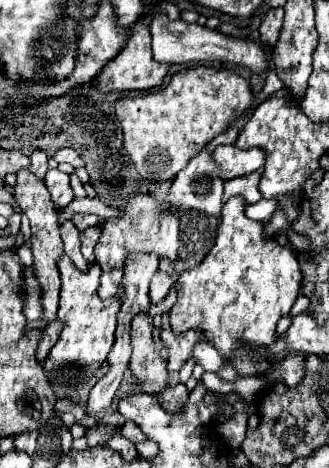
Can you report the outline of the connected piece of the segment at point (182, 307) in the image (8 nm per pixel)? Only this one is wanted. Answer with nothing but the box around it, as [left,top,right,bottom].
[170,198,300,376]

